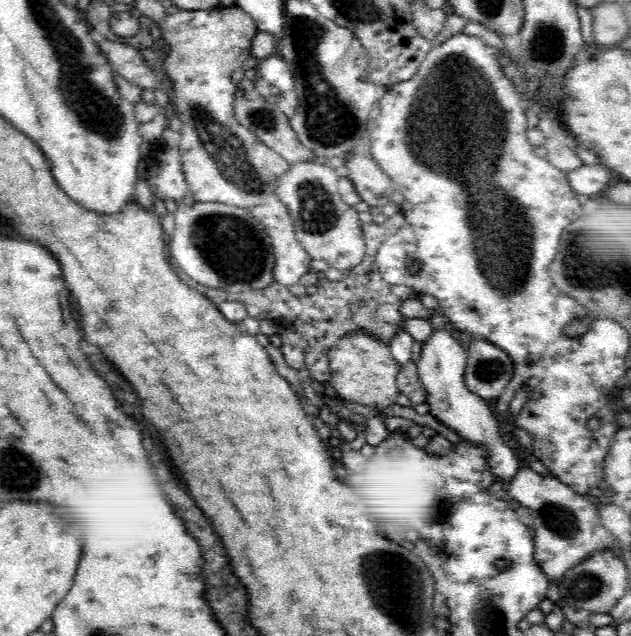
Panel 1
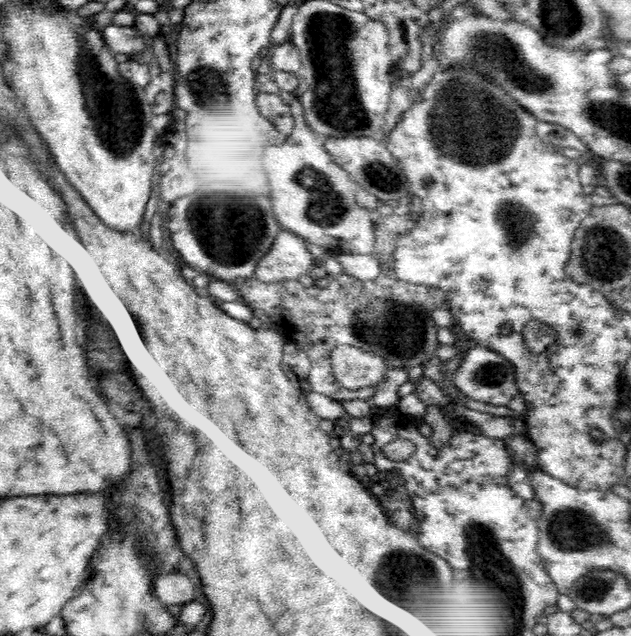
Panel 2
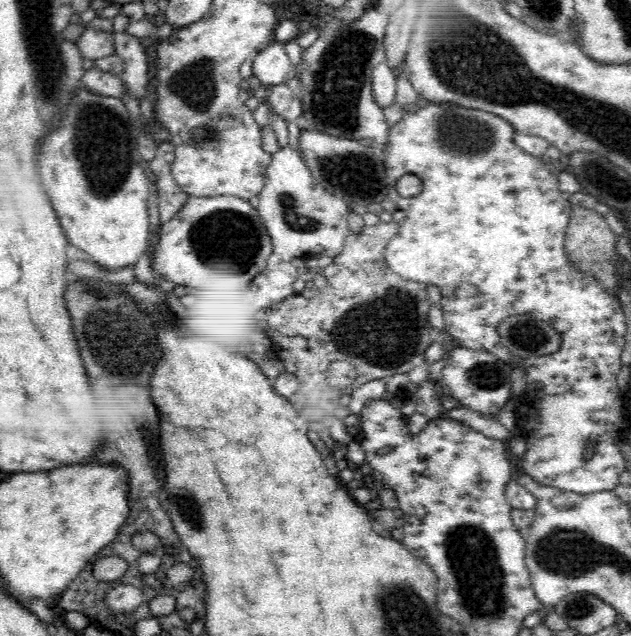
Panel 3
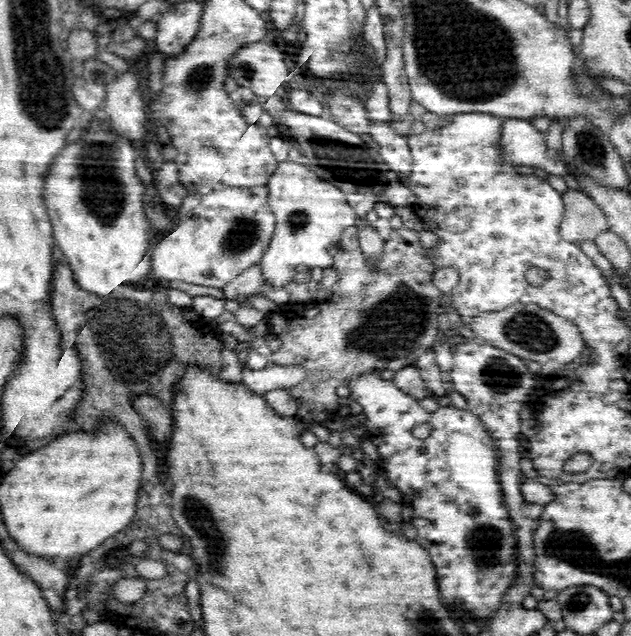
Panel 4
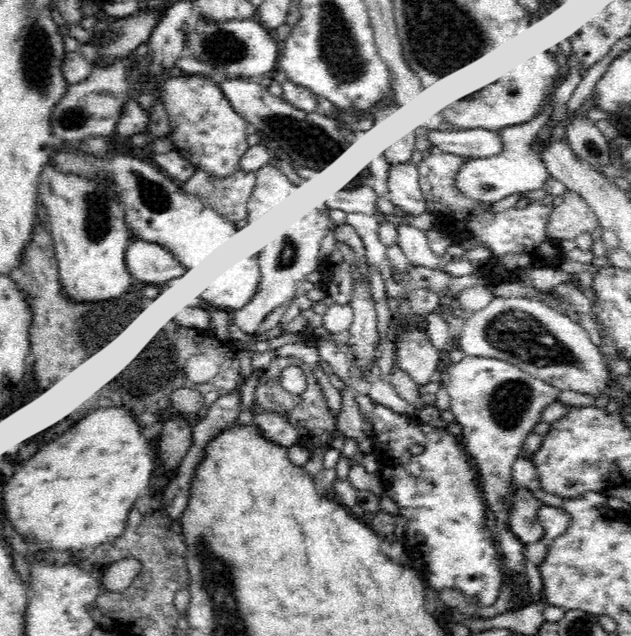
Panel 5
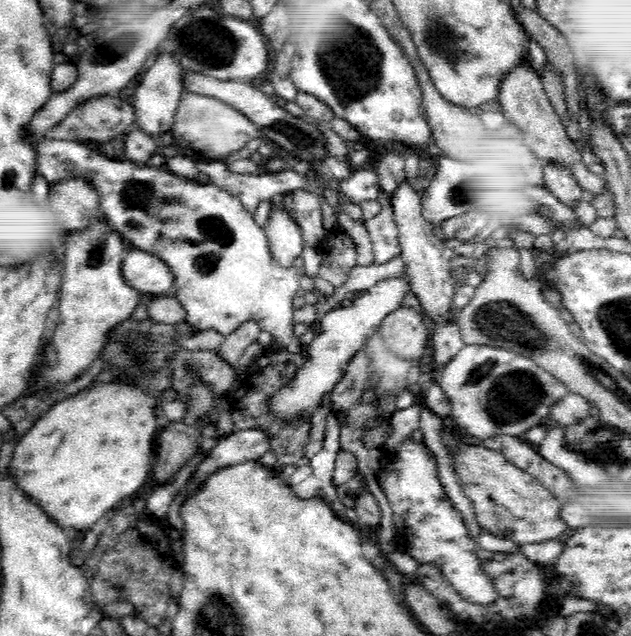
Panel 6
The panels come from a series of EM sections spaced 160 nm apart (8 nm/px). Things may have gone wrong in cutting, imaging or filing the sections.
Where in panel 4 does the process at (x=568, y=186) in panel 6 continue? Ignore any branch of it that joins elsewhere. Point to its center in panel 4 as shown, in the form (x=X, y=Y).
(x=583, y=221)

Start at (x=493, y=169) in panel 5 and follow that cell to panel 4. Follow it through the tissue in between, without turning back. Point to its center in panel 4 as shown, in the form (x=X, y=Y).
(x=521, y=143)

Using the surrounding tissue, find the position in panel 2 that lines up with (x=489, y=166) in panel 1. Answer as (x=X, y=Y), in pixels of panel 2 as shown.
(x=505, y=161)

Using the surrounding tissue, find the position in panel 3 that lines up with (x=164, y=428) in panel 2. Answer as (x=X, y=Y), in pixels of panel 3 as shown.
(x=162, y=429)

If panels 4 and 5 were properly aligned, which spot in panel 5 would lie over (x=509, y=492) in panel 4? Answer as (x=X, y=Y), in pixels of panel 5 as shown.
(x=507, y=510)

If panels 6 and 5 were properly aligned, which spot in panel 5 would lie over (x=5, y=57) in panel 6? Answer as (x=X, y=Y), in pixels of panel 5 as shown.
(x=6, y=42)

